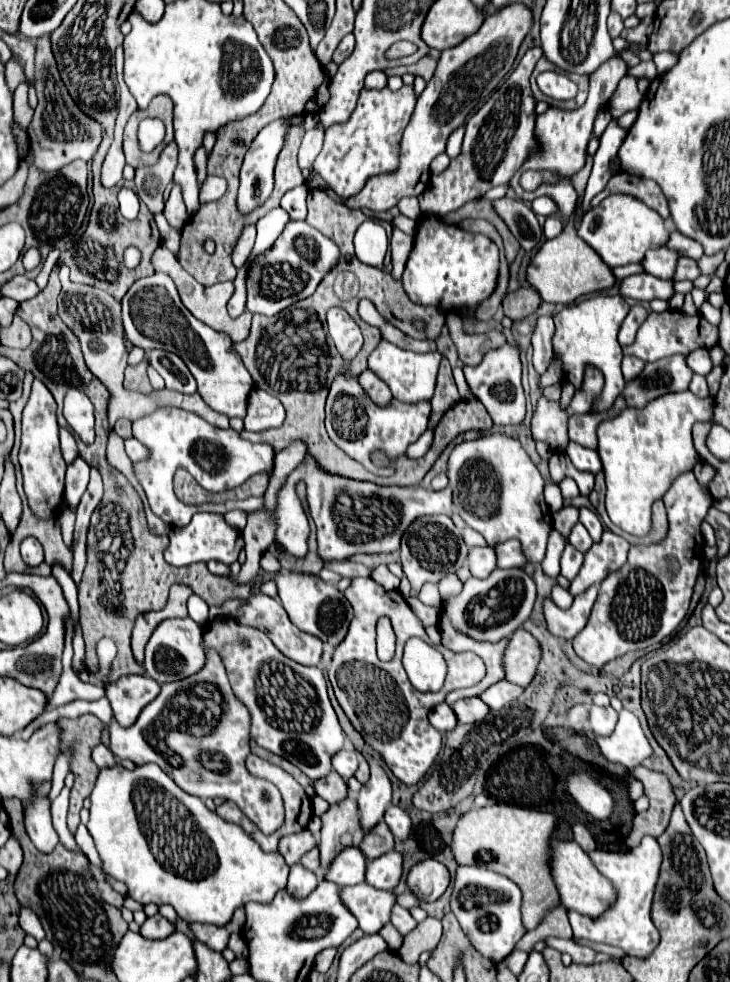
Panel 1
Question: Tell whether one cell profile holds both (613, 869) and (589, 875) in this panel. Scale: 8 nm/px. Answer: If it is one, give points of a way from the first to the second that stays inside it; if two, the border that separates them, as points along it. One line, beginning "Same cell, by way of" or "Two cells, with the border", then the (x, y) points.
Two cells, with the border (605, 912), (615, 905), (618, 893), (616, 893), (615, 885), (612, 885), (611, 880), (605, 878), (597, 870), (589, 854)

